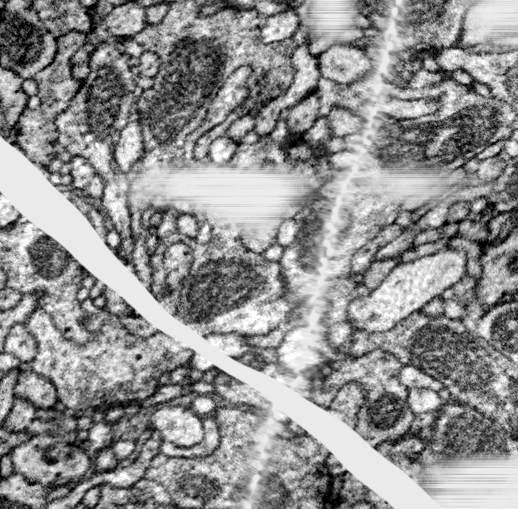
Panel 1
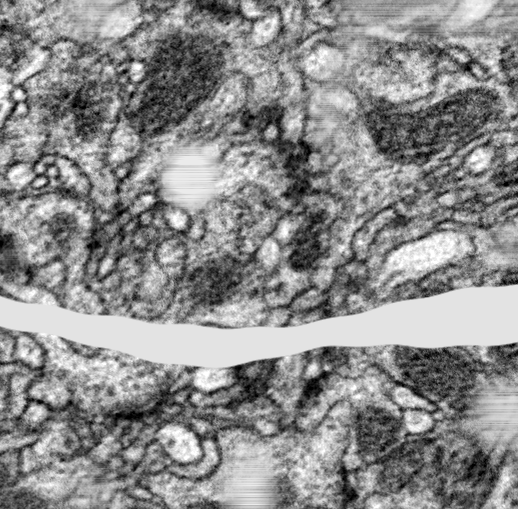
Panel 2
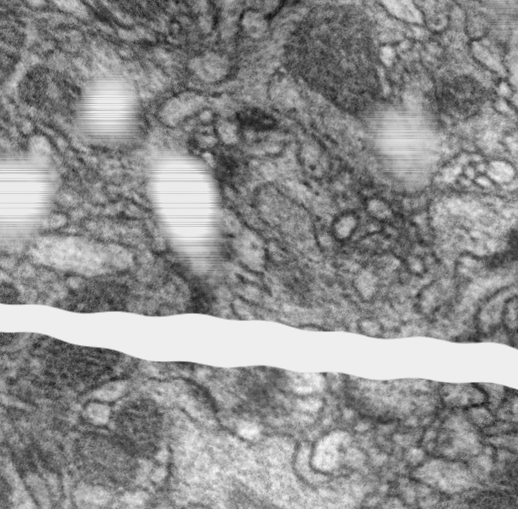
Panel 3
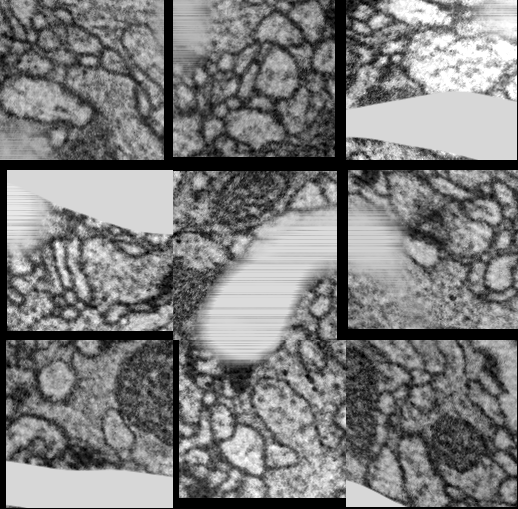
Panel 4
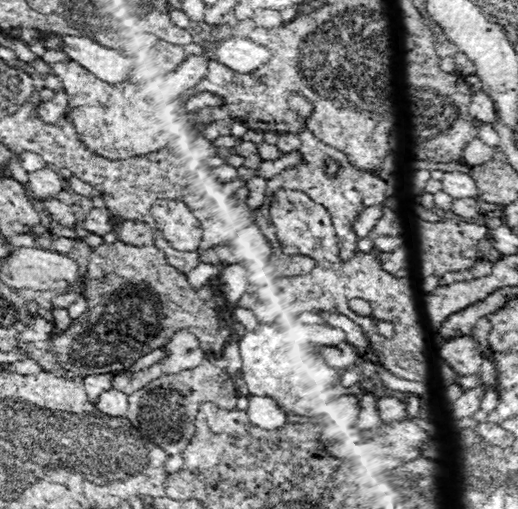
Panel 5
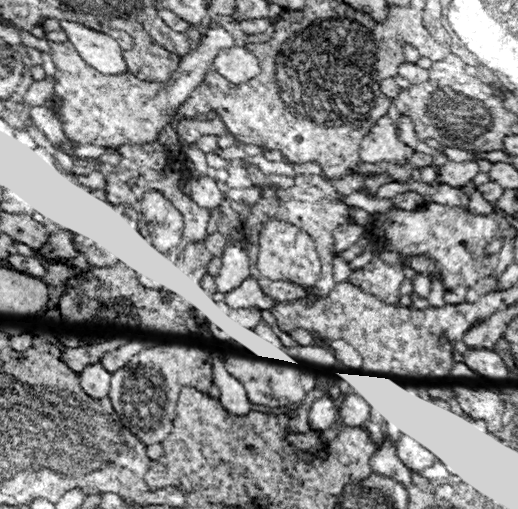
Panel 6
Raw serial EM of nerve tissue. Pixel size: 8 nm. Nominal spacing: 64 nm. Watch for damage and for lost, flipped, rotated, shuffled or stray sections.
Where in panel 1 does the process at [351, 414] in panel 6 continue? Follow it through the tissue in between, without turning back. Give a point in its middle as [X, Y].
[123, 451]

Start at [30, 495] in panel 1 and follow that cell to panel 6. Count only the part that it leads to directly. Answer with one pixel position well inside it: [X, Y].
[416, 457]

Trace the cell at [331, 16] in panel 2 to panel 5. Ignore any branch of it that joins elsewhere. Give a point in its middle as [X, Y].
[215, 13]

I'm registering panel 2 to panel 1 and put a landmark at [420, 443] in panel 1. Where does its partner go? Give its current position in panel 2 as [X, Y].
[411, 466]

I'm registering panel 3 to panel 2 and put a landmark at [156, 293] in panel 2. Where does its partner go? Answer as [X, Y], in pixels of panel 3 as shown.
[365, 296]

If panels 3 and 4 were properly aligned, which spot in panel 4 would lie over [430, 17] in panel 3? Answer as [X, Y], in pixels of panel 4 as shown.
[428, 358]

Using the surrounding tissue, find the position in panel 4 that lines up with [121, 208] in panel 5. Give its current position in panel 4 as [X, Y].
[93, 30]

